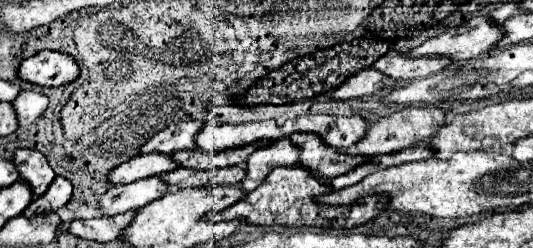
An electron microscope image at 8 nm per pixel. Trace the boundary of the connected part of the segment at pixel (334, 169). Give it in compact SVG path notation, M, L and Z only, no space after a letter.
M296 132L290 136L290 140L302 148L298 162L306 168L312 168L312 172L324 180L346 174L364 162L372 162L372 156L352 156L328 146L314 132Z

